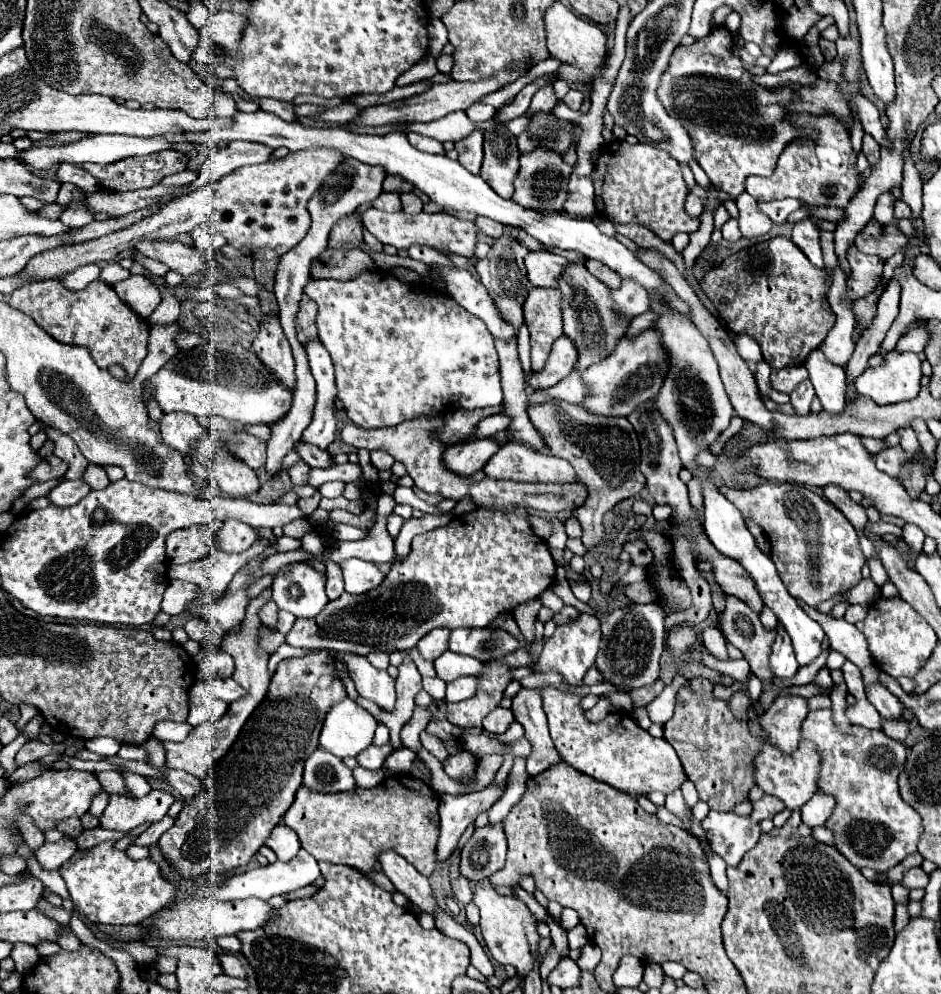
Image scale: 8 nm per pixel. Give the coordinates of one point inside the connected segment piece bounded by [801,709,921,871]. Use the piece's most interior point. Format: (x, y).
(873, 827)

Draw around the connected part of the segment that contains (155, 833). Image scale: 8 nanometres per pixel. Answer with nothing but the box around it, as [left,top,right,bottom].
[133,815,173,847]

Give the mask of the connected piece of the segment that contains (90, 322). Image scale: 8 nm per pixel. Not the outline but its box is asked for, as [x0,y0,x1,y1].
[7,281,149,381]

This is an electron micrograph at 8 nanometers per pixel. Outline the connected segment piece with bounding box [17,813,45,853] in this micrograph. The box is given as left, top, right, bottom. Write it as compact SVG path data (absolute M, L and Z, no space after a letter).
M21 813L21 815L17 817L17 823L19 823L21 831L23 831L23 839L25 839L25 843L27 843L29 849L35 853L35 851L45 843L45 835L33 825L31 817L27 817L25 813Z

